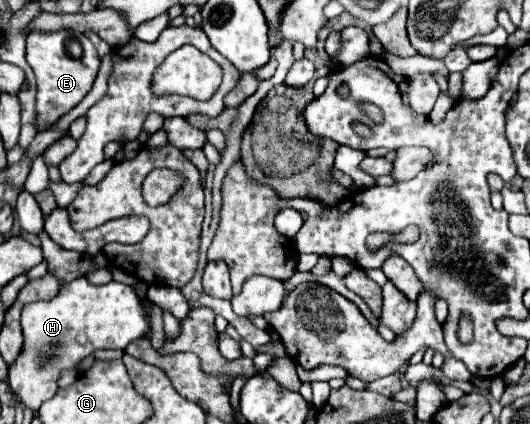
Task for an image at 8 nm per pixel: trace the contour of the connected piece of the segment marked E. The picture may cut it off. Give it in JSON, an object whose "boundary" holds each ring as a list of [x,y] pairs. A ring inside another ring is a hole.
{"boundary":[[[66,28],[58,32],[42,32],[32,30],[26,36],[26,62],[32,66],[40,90],[40,98],[36,98],[36,110],[38,130],[44,130],[48,124],[54,124],[62,114],[66,114],[70,108],[74,108],[92,88],[94,78],[100,68],[100,56],[94,48],[94,44],[80,32],[70,32]],[[72,44],[82,46],[82,56],[74,58],[70,52]]]}

